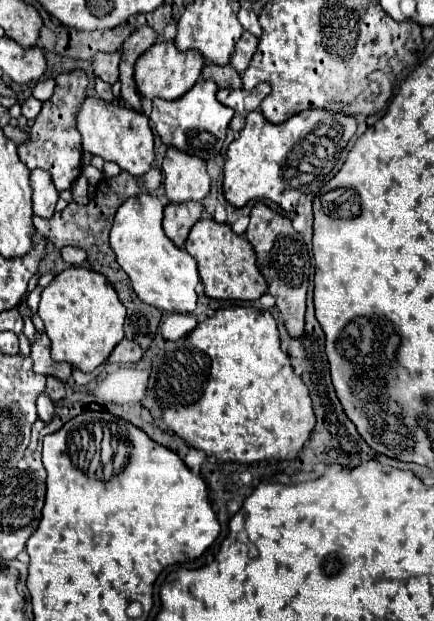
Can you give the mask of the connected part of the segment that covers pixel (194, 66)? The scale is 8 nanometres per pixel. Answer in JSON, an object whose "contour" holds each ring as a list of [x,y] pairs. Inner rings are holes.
{"contour":[[[156,43],[146,55],[142,55],[134,67],[134,81],[140,97],[146,99],[166,99],[166,101],[176,101],[180,99],[186,91],[194,87],[194,83],[200,79],[202,71],[202,55],[198,51],[178,51],[174,49],[174,43]]]}

